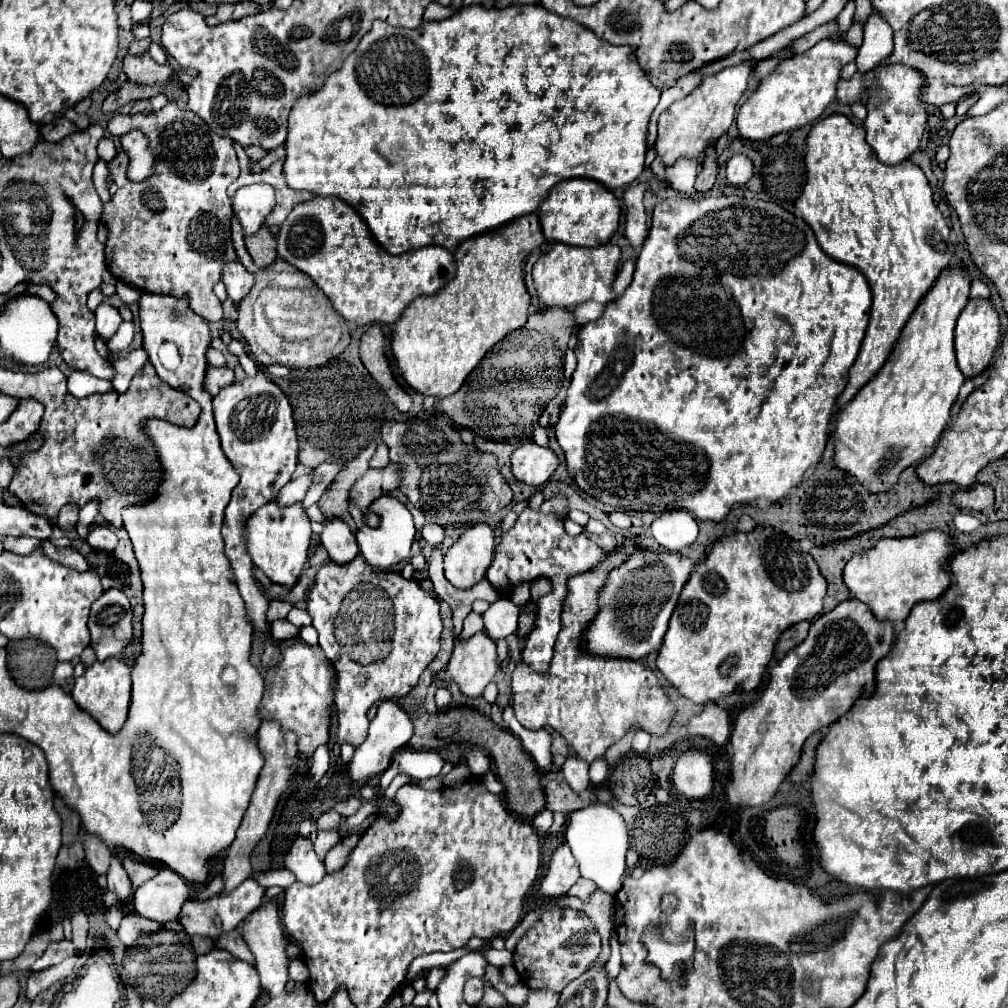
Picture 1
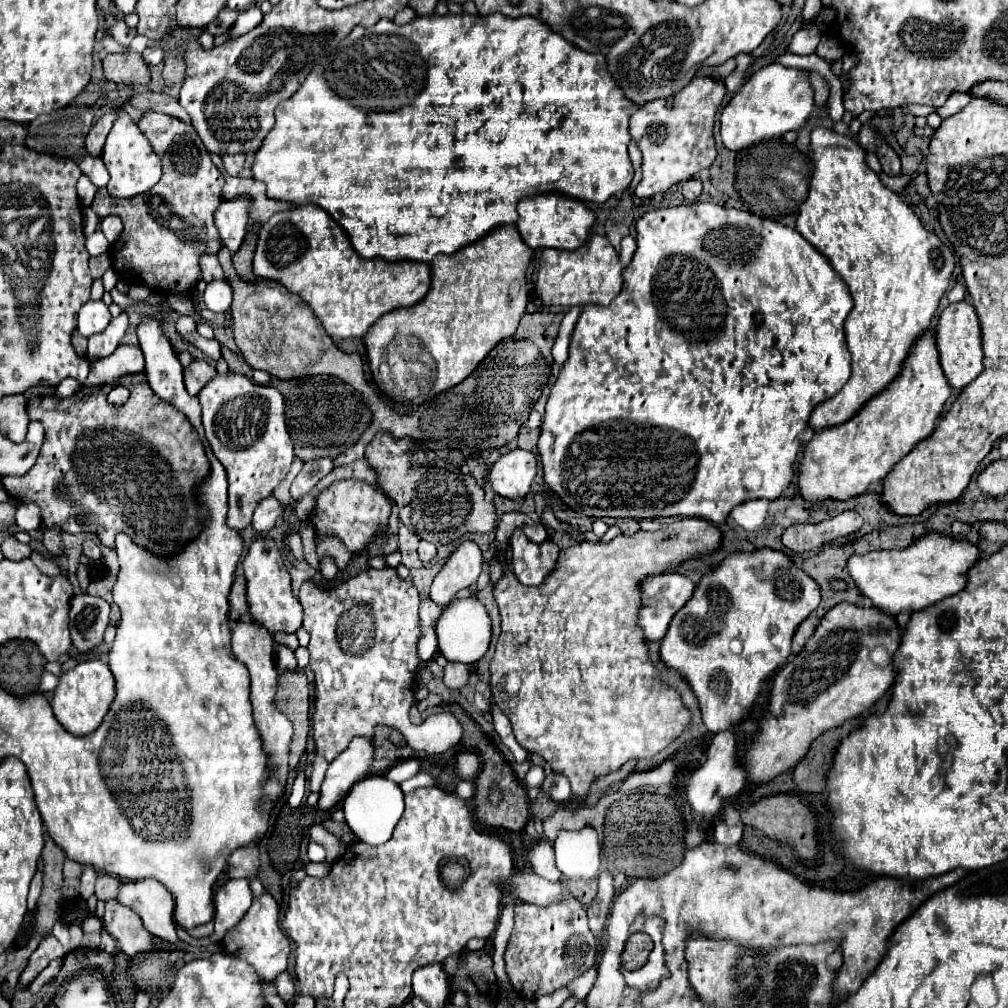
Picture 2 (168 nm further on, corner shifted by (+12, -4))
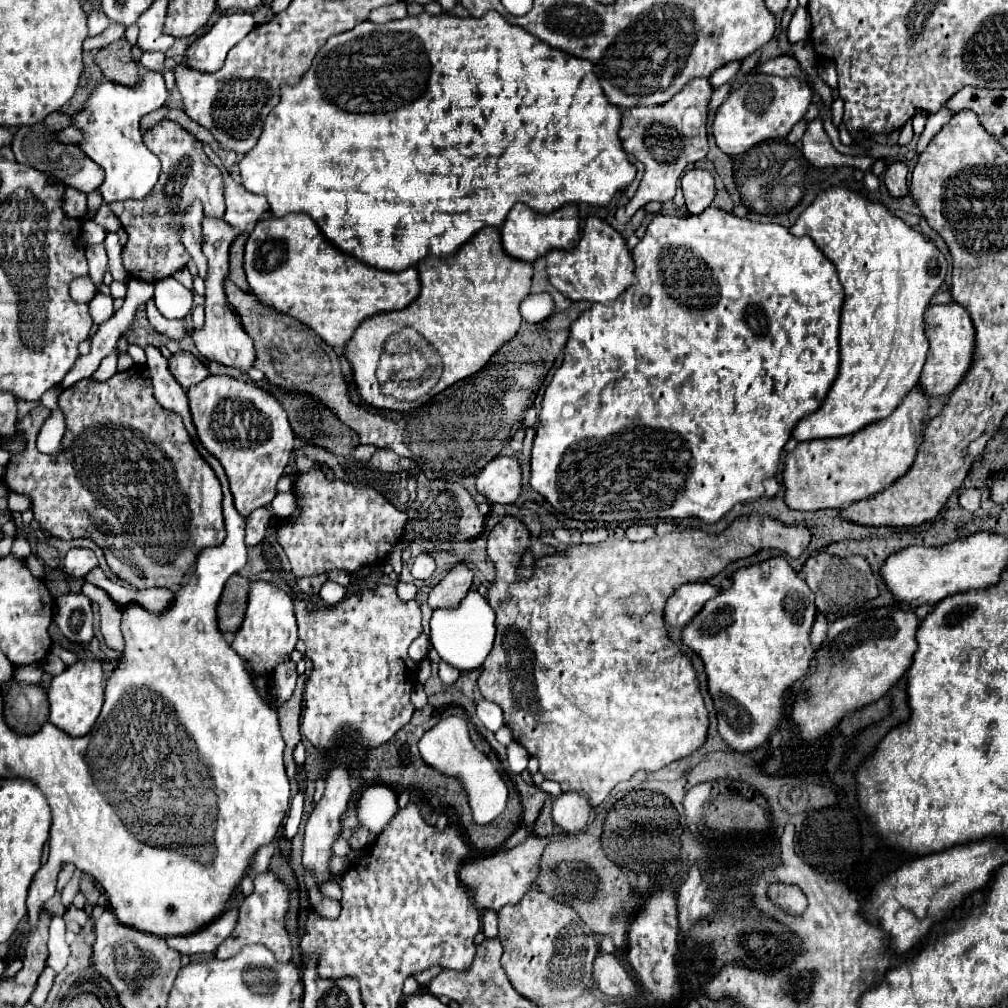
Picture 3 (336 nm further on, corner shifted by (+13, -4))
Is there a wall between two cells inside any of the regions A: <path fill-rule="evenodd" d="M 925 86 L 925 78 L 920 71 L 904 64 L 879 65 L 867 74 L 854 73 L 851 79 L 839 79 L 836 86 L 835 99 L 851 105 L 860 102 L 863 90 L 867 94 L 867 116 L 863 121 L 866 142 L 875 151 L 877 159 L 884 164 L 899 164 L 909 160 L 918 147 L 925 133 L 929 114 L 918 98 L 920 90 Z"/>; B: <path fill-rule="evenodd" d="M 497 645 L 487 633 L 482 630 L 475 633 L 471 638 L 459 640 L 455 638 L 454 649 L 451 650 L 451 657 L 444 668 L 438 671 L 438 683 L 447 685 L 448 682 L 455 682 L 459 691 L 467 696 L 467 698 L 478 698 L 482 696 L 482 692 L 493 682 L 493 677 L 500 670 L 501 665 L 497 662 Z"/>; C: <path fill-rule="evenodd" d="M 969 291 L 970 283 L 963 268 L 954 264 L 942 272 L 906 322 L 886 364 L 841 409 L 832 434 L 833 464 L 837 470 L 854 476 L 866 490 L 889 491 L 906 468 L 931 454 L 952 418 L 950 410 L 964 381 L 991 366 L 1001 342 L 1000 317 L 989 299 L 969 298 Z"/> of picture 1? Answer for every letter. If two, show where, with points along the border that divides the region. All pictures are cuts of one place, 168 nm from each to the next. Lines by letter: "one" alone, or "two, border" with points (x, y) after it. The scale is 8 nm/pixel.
A: one
B: one
C: two, border (969, 298), (956, 319), (953, 339), (956, 366), (966, 378)

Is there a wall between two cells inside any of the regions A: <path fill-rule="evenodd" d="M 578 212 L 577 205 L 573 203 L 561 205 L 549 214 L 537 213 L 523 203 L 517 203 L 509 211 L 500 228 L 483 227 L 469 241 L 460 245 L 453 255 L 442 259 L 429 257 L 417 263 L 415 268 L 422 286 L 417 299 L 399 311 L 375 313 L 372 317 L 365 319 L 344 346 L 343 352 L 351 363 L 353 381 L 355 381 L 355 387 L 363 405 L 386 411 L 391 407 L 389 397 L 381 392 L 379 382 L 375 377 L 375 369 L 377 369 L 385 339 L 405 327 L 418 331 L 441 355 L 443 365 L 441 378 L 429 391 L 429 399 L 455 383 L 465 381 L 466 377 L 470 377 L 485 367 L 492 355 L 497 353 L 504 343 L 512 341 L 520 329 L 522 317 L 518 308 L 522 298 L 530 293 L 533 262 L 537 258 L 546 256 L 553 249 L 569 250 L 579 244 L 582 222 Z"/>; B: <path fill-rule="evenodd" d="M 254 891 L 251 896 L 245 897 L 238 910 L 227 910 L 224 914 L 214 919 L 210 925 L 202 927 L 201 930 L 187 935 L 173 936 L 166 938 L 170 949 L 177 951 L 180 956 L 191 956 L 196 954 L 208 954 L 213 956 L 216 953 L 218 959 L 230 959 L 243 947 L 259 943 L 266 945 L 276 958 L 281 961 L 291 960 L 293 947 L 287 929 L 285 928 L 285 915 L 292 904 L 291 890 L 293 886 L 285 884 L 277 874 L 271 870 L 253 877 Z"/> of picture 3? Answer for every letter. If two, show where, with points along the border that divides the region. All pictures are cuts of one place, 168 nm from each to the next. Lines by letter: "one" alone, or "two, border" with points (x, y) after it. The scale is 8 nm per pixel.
A: two, border (500, 228), (500, 246), (502, 249), (513, 258), (532, 263)
B: two, border (238, 910), (236, 922), (232, 930), (217, 948), (216, 953)

